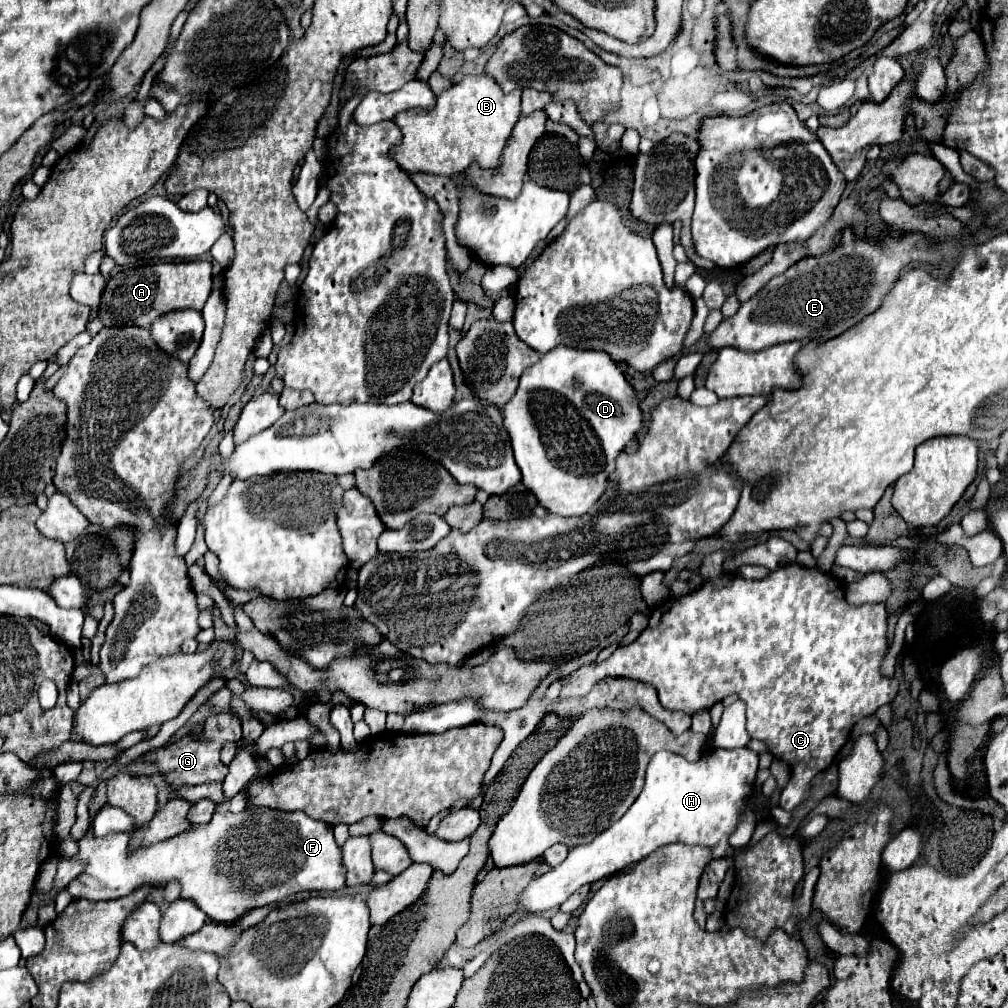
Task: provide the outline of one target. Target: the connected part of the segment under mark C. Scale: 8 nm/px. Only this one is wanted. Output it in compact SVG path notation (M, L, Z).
M787 564L781 566L777 570L773 570L767 578L763 580L747 580L743 576L737 574L721 574L713 580L703 582L701 588L675 598L675 600L667 600L665 604L661 604L651 616L649 616L649 626L639 634L639 638L635 642L631 642L629 646L619 646L605 662L593 666L581 666L579 670L575 670L571 674L571 680L563 686L561 696L583 696L587 694L599 680L607 678L607 676L621 676L621 678L631 678L631 680L641 680L641 682L649 682L657 692L659 692L659 702L663 708L667 710L677 710L677 712L685 712L685 714L695 714L699 710L707 710L713 704L721 702L725 696L729 694L739 694L741 700L745 700L747 704L747 730L751 734L751 738L759 738L767 744L769 752L779 758L785 760L791 766L791 780L785 786L785 790L781 792L781 802L779 806L785 810L793 810L795 806L799 806L805 798L807 798L807 788L809 782L813 780L815 774L819 774L821 770L825 770L837 756L837 752L847 744L849 740L849 732L853 728L853 724L857 724L861 718L871 716L877 712L877 708L881 708L883 704L889 704L899 688L899 682L895 678L883 678L879 674L879 666L881 660L887 652L887 610L885 604L861 604L861 606L853 606L845 600L845 584L837 582L835 576L831 574L823 574L817 568L805 568L801 564Z

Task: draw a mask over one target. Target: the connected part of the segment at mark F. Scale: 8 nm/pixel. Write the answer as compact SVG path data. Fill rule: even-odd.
M257 806L239 814L221 808L215 810L211 822L191 826L179 836L133 852L129 852L129 834L113 832L105 840L93 840L89 828L79 840L75 858L87 862L83 878L87 876L91 882L79 882L75 878L67 890L73 898L113 900L141 886L163 888L169 882L179 882L179 898L195 902L213 922L233 924L249 910L277 904L297 892L343 888L345 868L341 864L341 848L333 838L333 828L309 818L305 812L277 810L277 816L281 820L257 816Z

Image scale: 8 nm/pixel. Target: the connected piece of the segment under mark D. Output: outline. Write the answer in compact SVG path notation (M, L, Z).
M565 346L549 350L537 364L523 372L515 396L501 408L501 414L525 488L537 496L543 508L559 516L583 516L605 488L613 486L607 478L615 468L615 458L641 428L641 410L635 390L617 364L603 352L585 352Z

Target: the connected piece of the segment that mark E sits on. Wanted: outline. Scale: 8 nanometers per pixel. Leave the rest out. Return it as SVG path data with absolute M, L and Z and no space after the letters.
M845 232L837 250L819 258L805 258L793 264L787 272L769 280L753 298L743 302L733 318L727 318L709 334L707 344L713 348L733 346L747 352L757 352L767 346L791 340L827 340L837 334L813 334L827 326L839 332L861 322L863 316L879 308L881 298L893 286L893 280L901 274L903 266L911 262L939 262L939 254L929 252L929 244L921 234L905 234L901 238L889 238L881 244L857 240L851 232Z

